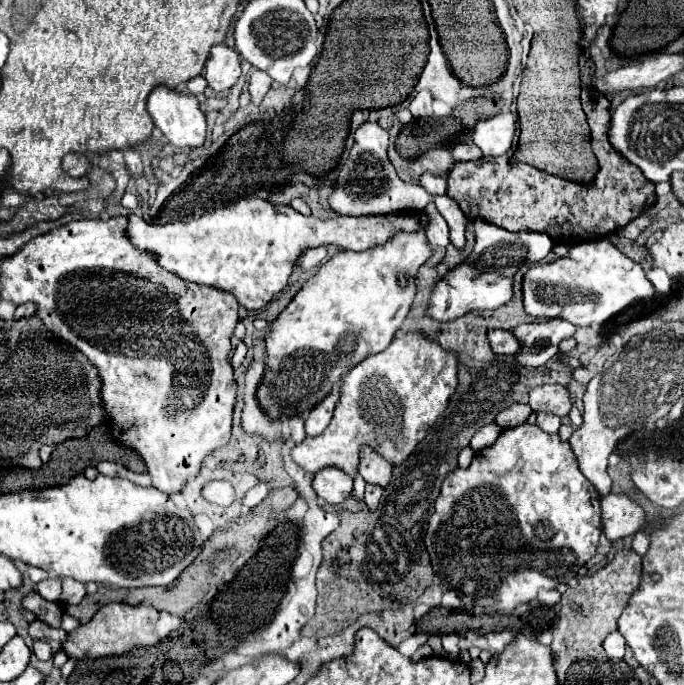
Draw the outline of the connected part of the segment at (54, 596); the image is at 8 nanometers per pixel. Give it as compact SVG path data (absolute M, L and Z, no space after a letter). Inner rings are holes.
M46 578L46 580L38 582L36 590L40 592L40 596L44 600L56 602L56 600L60 600L60 594L62 594L62 580L60 578Z

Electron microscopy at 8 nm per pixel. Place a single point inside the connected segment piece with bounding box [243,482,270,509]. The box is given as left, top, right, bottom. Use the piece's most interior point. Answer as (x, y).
(255, 495)

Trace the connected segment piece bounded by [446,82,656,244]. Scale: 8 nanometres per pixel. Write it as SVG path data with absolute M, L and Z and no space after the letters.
M590 82L582 86L582 108L584 108L588 124L590 124L592 148L600 162L600 172L590 186L578 186L568 180L558 180L556 176L548 176L534 166L514 162L514 150L510 150L508 154L504 154L500 158L484 156L480 160L472 160L472 162L456 162L446 176L446 182L448 182L446 196L456 200L458 206L462 208L462 212L466 212L466 216L470 216L470 220L480 218L480 220L486 220L488 224L496 224L510 232L544 232L550 238L558 240L560 244L578 244L578 242L596 240L598 236L606 236L610 232L616 232L618 228L624 228L630 220L644 214L656 202L654 184L650 180L646 180L646 176L636 166L628 164L610 146L610 142L608 142L610 102L606 98L600 98L600 104L596 104L592 98L592 92L594 92L594 88Z

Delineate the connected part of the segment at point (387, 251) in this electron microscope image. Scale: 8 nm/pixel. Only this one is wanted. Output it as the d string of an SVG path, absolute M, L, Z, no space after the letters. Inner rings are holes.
M400 232L386 244L370 248L366 252L340 250L326 264L322 264L318 272L304 282L304 286L296 292L288 306L270 324L270 330L266 334L268 370L262 374L262 380L256 388L256 400L260 408L272 420L304 414L306 410L312 410L318 402L322 402L350 368L360 364L370 354L384 350L392 342L396 330L402 326L410 310L416 294L414 276L418 268L430 258L430 254L432 252L426 244L424 232Z

